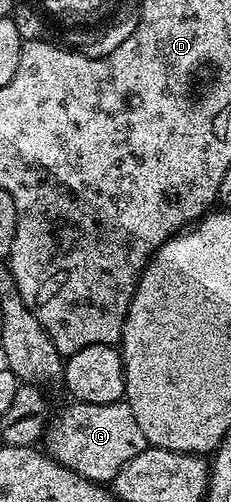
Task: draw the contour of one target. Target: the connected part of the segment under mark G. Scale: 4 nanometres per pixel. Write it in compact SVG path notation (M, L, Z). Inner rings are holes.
M125 400L113 404L89 404L72 401L59 415L47 424L45 435L46 453L74 474L80 474L90 482L110 483L133 456L148 447L145 432L137 425L137 416Z

